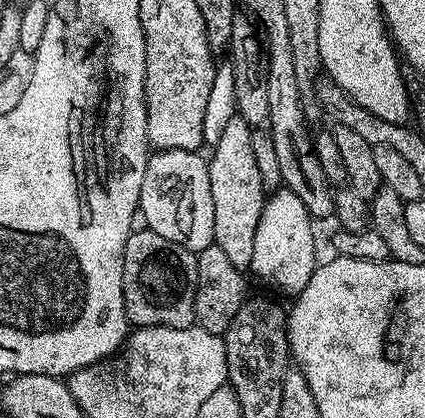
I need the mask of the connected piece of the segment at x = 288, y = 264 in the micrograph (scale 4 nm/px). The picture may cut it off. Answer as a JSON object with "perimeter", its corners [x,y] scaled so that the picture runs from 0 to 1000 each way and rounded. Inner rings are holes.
{"perimeter":[[[668,445],[628,467],[612,512],[612,541],[602,541],[602,581],[593,598],[586,648],[600,651],[621,677],[654,699],[699,703],[725,684],[744,639],[739,622],[739,536],[729,507]]]}

